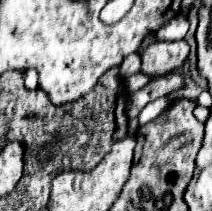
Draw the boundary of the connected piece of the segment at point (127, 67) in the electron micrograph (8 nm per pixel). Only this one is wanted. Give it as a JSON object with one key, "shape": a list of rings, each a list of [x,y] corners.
{"shape":[[[130,54],[128,58],[124,58],[124,62],[118,66],[120,70],[120,78],[128,78],[132,74],[140,72],[140,56],[138,54]]]}

